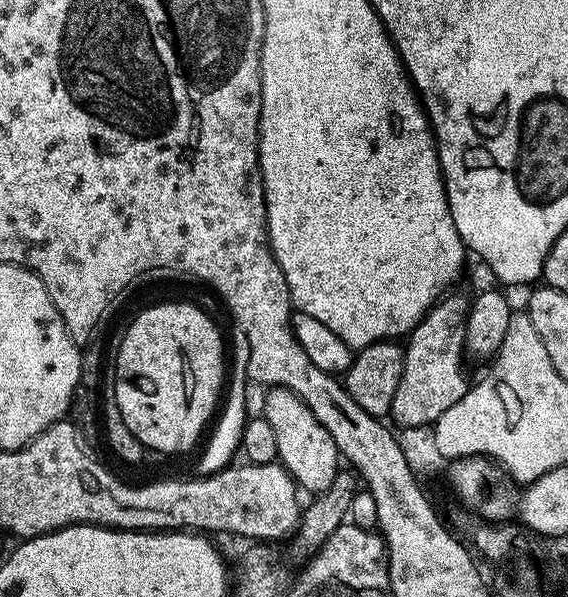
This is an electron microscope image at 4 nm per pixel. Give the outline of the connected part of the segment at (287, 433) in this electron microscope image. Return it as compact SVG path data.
M273 386L266 391L262 417L269 420L277 439L278 461L296 483L328 484L341 469L341 455L333 436L325 432L325 424L313 416L306 404L285 386Z

